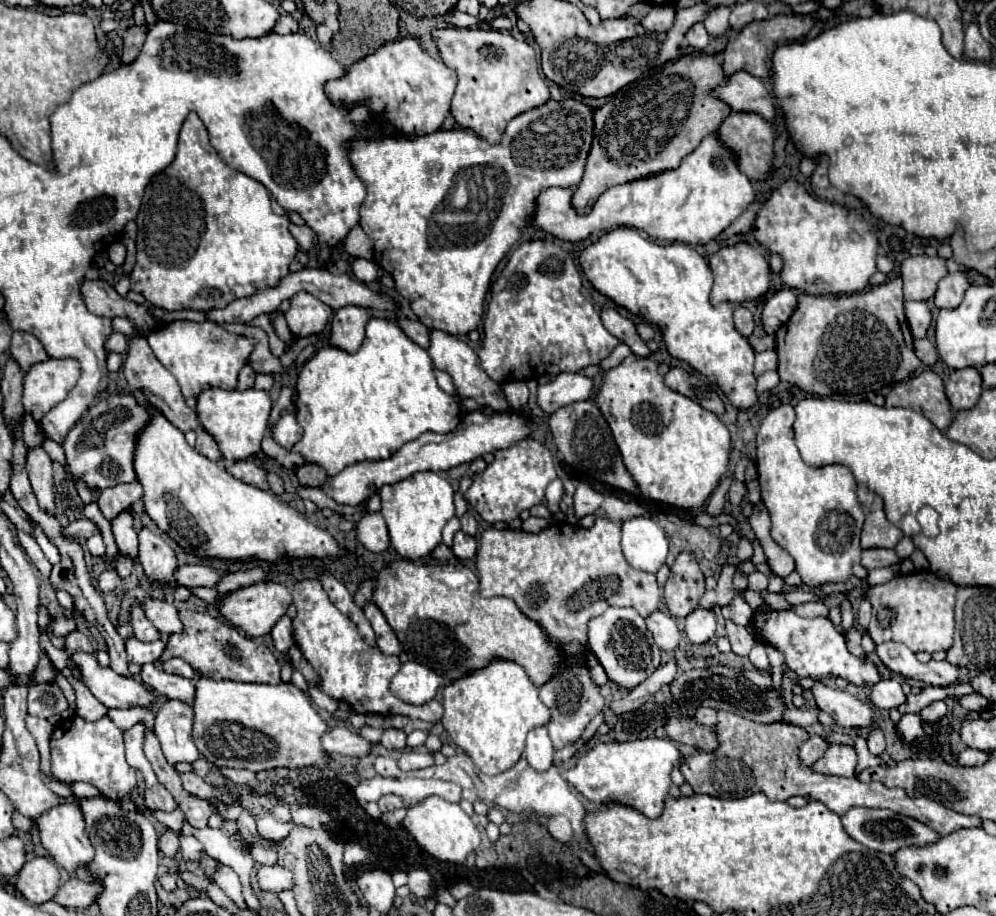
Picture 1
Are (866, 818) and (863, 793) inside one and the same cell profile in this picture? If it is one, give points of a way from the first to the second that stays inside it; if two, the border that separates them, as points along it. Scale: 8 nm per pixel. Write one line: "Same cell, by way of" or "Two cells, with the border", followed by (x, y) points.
Two cells, with the border (841, 817), (851, 808), (860, 806), (872, 809), (894, 810), (899, 814), (903, 814), (903, 816), (910, 816), (921, 822)

